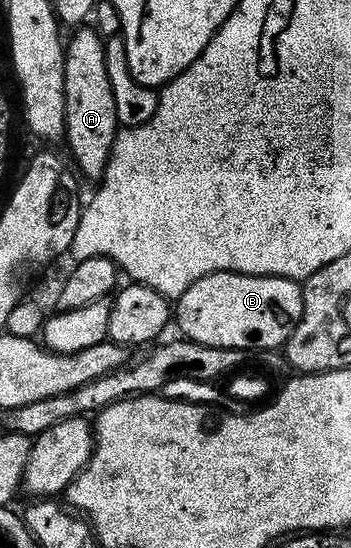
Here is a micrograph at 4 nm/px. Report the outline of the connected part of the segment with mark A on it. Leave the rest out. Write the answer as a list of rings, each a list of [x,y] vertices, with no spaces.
[[[83,25],[73,32],[71,39],[64,43],[62,56],[62,72],[64,73],[64,113],[66,114],[66,129],[64,143],[70,146],[69,158],[74,158],[73,166],[79,172],[83,171],[93,181],[101,180],[102,173],[106,169],[106,162],[110,156],[110,150],[114,144],[114,138],[119,133],[118,118],[116,117],[116,100],[112,97],[112,85],[108,85],[108,65],[104,65],[104,53],[106,45],[101,35],[93,26]]]

